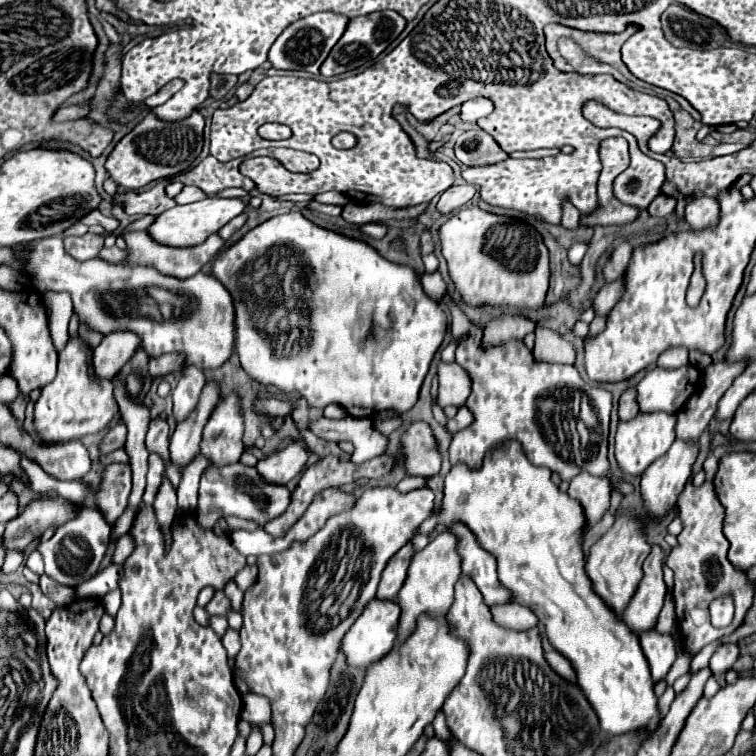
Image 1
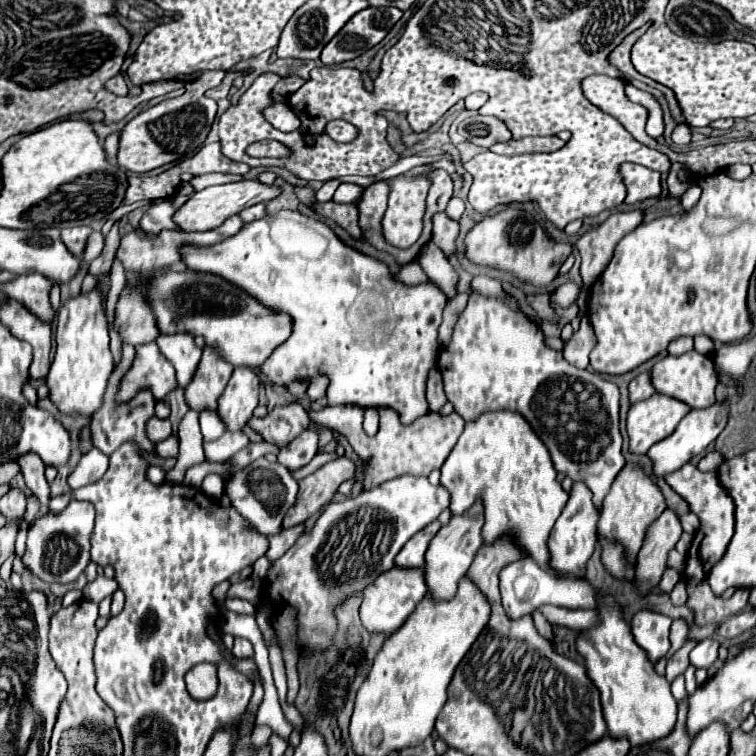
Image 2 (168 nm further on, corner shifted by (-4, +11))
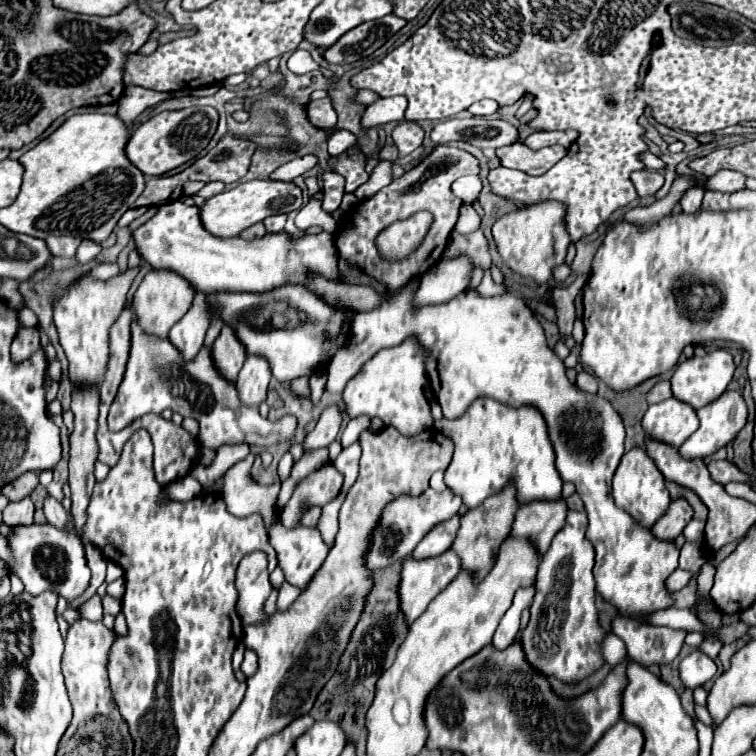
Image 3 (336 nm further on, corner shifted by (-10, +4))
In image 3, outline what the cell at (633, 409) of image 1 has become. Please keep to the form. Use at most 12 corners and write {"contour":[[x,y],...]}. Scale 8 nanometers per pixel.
{"contour":[[658,381],[648,393],[648,403],[670,399],[670,381]]}

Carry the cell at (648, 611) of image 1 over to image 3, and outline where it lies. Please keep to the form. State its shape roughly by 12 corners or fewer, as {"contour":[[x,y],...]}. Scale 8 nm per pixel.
{"contour":[[686,499],[670,503],[652,525],[652,535],[674,541],[692,519]]}

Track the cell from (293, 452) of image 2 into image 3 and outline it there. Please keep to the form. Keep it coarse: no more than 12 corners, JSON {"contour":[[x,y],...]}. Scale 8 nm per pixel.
{"contour":[[324,409],[304,439],[304,453],[328,447],[340,429],[340,409]]}

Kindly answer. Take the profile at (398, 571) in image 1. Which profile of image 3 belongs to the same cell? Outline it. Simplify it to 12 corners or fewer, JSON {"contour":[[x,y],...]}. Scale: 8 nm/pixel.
{"contour":[[460,517],[434,527],[414,549],[414,559],[430,559],[450,549]]}

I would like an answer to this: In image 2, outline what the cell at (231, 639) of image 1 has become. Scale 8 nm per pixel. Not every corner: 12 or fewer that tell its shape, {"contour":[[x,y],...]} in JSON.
{"contour":[[246,638],[234,640],[232,654],[238,660],[254,656]]}

